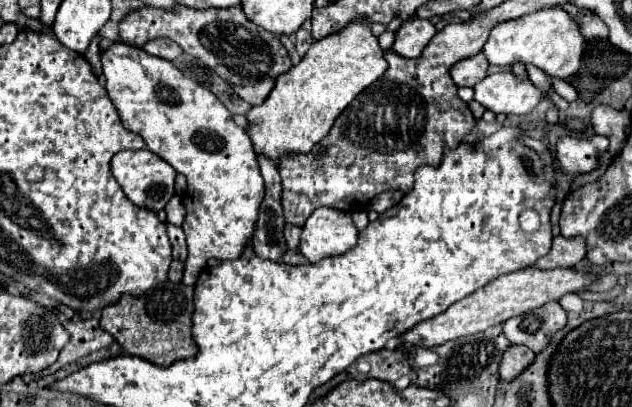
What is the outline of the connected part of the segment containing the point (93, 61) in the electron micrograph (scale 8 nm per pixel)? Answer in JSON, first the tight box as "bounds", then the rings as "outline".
{"bounds":[84,35,102,77],"outline":[[[96,35],[96,37],[90,41],[90,45],[88,45],[86,53],[84,53],[84,57],[86,57],[86,59],[88,59],[88,63],[92,65],[92,69],[94,69],[96,77],[100,77],[100,75],[102,75],[102,65],[100,65],[100,41],[102,41],[102,37],[100,37],[100,35]]]}

